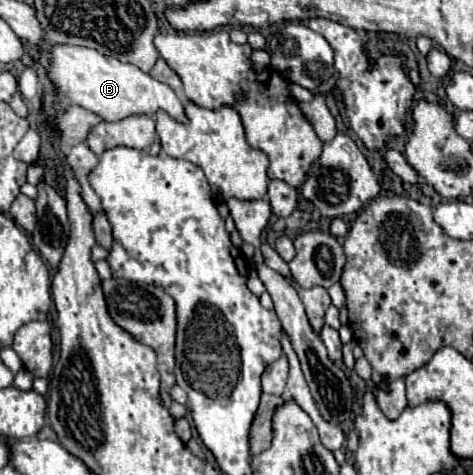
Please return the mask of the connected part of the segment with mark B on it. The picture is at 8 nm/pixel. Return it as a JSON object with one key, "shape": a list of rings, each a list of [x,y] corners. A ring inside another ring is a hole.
{"shape":[[[54,45],[54,61],[48,65],[48,73],[64,97],[84,109],[94,111],[104,121],[120,121],[130,115],[154,115],[158,109],[162,109],[174,121],[186,123],[184,103],[172,87],[166,87],[166,83],[150,77],[130,63],[120,63],[118,59],[106,57],[94,49]]]}

